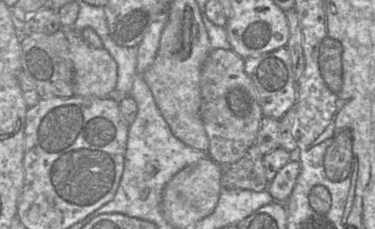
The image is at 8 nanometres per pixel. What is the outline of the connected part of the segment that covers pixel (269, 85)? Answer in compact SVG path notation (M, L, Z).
M286 47L244 58L244 67L254 84L256 96L264 116L279 120L294 107L297 99L297 78Z

